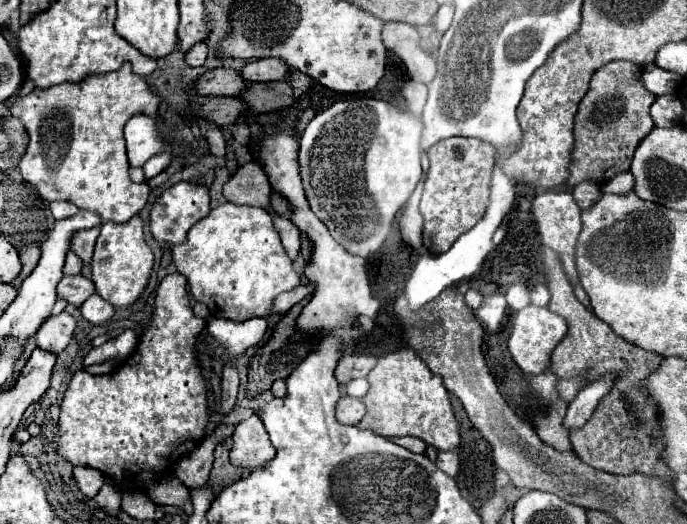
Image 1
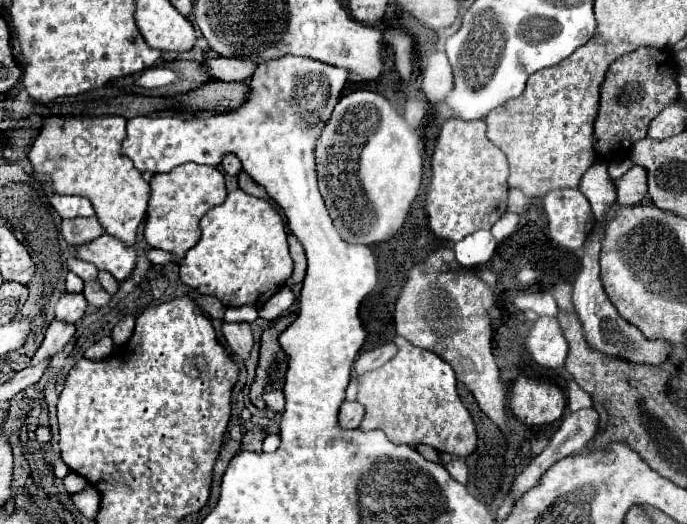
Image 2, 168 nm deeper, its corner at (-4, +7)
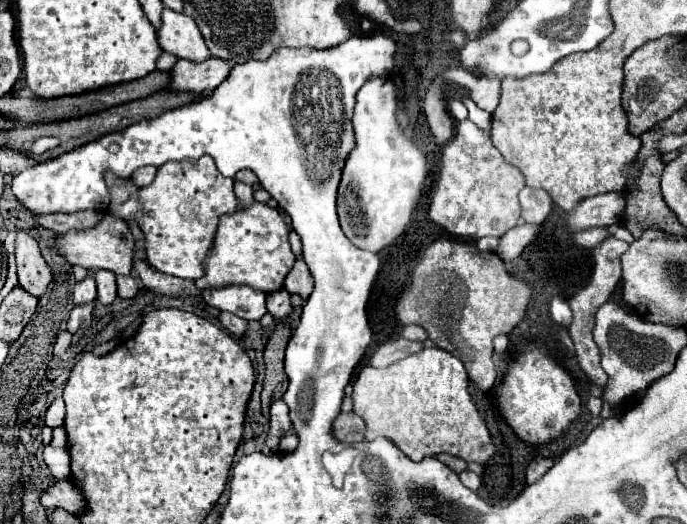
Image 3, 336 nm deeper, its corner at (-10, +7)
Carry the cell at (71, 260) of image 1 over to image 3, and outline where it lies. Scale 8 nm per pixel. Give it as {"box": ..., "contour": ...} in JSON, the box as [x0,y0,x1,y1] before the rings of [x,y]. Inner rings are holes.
{"box":[92,271,116,305],"contour":[[[92,271],[98,285],[98,301],[104,305],[110,305],[116,295],[116,275],[112,271]]]}

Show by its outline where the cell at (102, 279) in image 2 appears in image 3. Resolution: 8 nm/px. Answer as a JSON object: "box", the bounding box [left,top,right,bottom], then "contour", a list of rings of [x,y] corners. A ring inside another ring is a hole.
{"box":[116,275,140,299],"contour":[[[118,275],[116,281],[118,281],[118,295],[122,299],[130,299],[130,297],[134,297],[140,291],[138,281],[134,277],[130,277],[130,275],[128,277],[126,275]]]}

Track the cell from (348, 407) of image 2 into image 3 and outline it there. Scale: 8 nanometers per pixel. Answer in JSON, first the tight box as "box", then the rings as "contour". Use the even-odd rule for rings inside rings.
{"box":[332,413,364,443],"contour":[[[340,413],[332,423],[332,433],[342,443],[364,441],[364,421],[356,413]]]}

